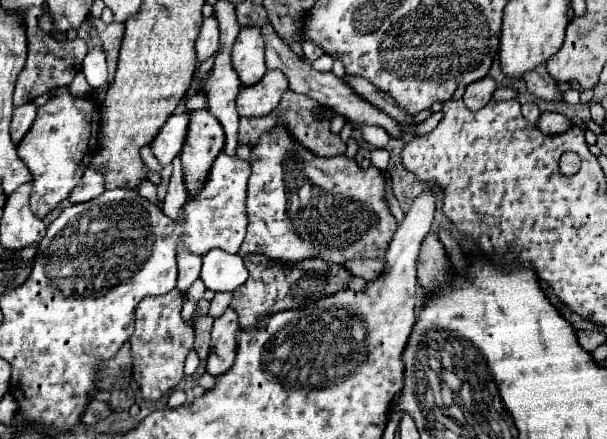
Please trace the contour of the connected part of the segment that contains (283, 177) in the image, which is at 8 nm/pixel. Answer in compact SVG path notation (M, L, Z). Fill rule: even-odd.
M282 126L260 136L258 144L252 148L250 166L252 174L248 178L246 202L248 232L238 250L240 256L254 252L268 256L270 260L280 260L282 264L294 264L310 258L320 258L334 264L346 264L348 260L356 258L384 258L398 224L386 200L384 174L378 168L362 168L354 158L348 156L314 156L294 144Z

